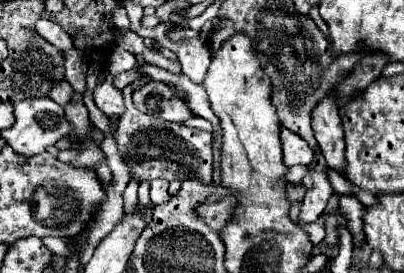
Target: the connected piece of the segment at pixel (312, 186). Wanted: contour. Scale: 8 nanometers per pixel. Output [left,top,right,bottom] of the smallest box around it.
[298,152,334,224]

